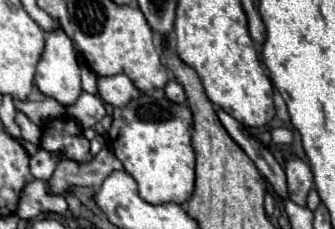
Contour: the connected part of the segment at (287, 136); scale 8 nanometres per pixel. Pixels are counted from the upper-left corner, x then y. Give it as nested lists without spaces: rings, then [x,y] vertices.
[[[277,128],[272,131],[272,141],[277,145],[288,145],[294,141],[294,135],[287,128]]]

